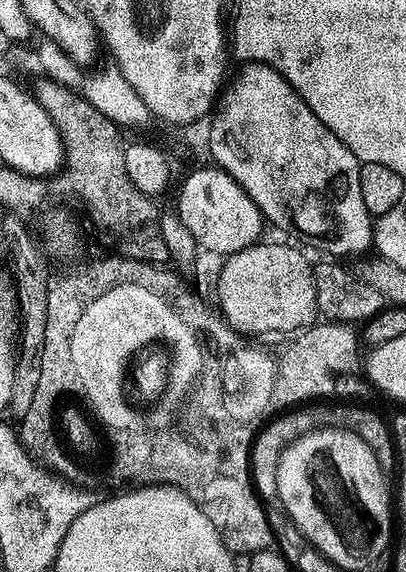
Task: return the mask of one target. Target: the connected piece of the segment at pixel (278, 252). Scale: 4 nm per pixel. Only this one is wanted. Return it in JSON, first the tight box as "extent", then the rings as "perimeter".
{"extent":[214,242,318,338],"perimeter":[[[257,242],[251,244],[246,250],[238,250],[234,255],[227,257],[222,266],[221,273],[218,274],[214,283],[214,289],[216,289],[216,300],[218,303],[218,311],[227,321],[227,327],[234,330],[237,328],[237,333],[246,334],[242,332],[249,332],[249,337],[252,338],[264,338],[267,332],[296,332],[299,333],[309,327],[317,319],[318,313],[316,310],[316,291],[314,290],[314,284],[312,282],[312,268],[310,264],[304,261],[304,256],[296,248],[287,248],[284,244],[264,244],[265,242]]]}

